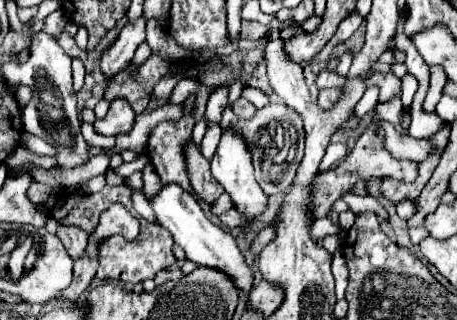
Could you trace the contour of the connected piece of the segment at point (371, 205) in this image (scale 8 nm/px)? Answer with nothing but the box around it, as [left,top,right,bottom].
[342,191,389,221]

